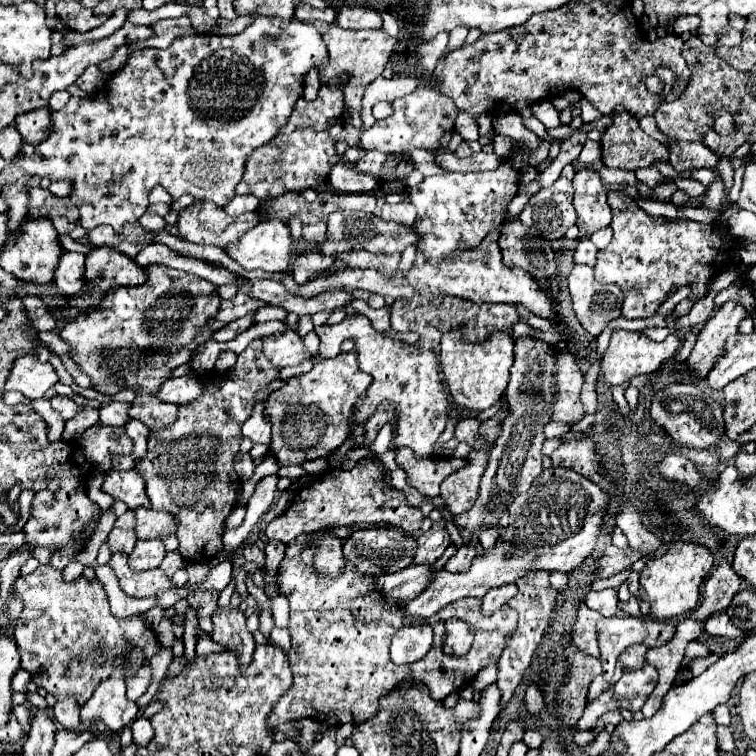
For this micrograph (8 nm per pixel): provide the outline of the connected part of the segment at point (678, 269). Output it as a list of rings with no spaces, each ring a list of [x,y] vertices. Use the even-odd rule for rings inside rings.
[[[610,191],[608,193],[608,205],[612,209],[612,243],[604,249],[598,251],[598,263],[594,267],[596,279],[600,283],[614,283],[622,289],[624,293],[624,303],[622,303],[622,317],[624,319],[646,319],[656,315],[658,307],[668,299],[672,291],[678,291],[680,287],[690,287],[690,301],[696,303],[698,299],[706,297],[710,289],[710,279],[720,271],[726,261],[730,261],[732,255],[732,237],[726,231],[726,227],[718,221],[712,225],[696,223],[690,219],[668,219],[668,217],[652,217],[644,209],[638,207],[638,203],[628,197],[626,193],[620,191]]]

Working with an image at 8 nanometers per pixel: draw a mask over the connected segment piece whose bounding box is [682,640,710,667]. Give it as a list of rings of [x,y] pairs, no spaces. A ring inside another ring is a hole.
[[[693,640],[686,648],[682,666],[688,667],[692,659],[696,657],[706,657],[708,656],[708,653],[710,653],[710,651],[708,651],[708,647],[706,647],[706,645],[703,645],[702,643],[696,643],[696,640]]]

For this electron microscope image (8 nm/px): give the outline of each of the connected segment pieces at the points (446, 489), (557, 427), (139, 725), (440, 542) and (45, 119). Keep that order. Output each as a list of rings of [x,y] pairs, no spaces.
[[[472,449],[470,457],[468,457],[468,465],[462,467],[460,471],[456,471],[456,475],[450,475],[448,479],[444,479],[440,497],[442,497],[448,513],[452,513],[452,515],[466,513],[476,503],[480,477],[488,463],[486,457],[488,457],[488,451]]]
[[[550,421],[550,423],[546,425],[546,437],[548,437],[548,439],[552,439],[552,437],[558,437],[558,435],[562,435],[562,433],[568,433],[568,431],[572,429],[572,425],[574,425],[574,423]]]
[[[140,717],[132,723],[132,733],[134,733],[134,743],[136,745],[148,745],[148,741],[154,737],[150,721],[144,719],[144,717]]]
[[[445,521],[434,523],[430,531],[423,532],[417,539],[417,549],[414,553],[414,563],[426,563],[426,561],[436,561],[440,553],[446,551],[450,545],[450,537],[446,531]]]
[[[43,107],[30,111],[28,115],[18,115],[15,123],[24,143],[30,143],[30,145],[42,143],[50,135],[50,129],[52,129],[52,109]]]

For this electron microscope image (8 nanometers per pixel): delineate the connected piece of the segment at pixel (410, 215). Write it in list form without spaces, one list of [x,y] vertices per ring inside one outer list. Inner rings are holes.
[[[402,201],[396,205],[384,205],[382,211],[382,219],[384,221],[396,221],[396,223],[404,223],[404,225],[414,225],[416,221],[416,207],[412,207],[410,201]]]

